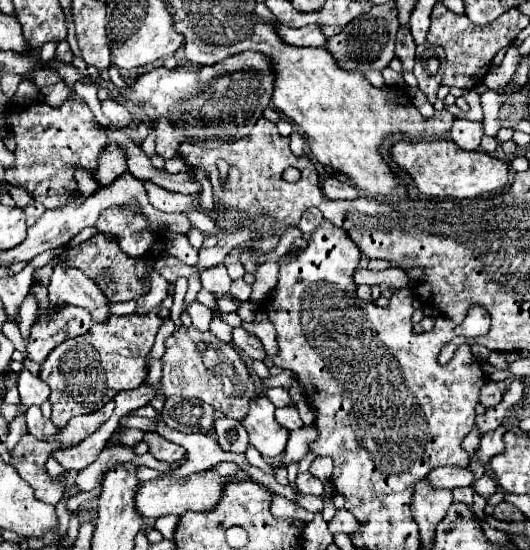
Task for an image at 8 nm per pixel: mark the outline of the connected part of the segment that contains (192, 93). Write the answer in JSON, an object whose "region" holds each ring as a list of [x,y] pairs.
{"region":[[[244,51],[214,67],[156,67],[140,75],[134,85],[120,89],[120,95],[142,105],[148,125],[156,129],[156,155],[162,159],[172,159],[178,157],[178,145],[186,141],[186,133],[192,133],[188,131],[190,127],[200,129],[220,125],[230,131],[232,127],[238,127],[238,131],[250,133],[254,123],[262,117],[262,111],[270,105],[272,87],[274,79],[266,57],[256,51]]]}

